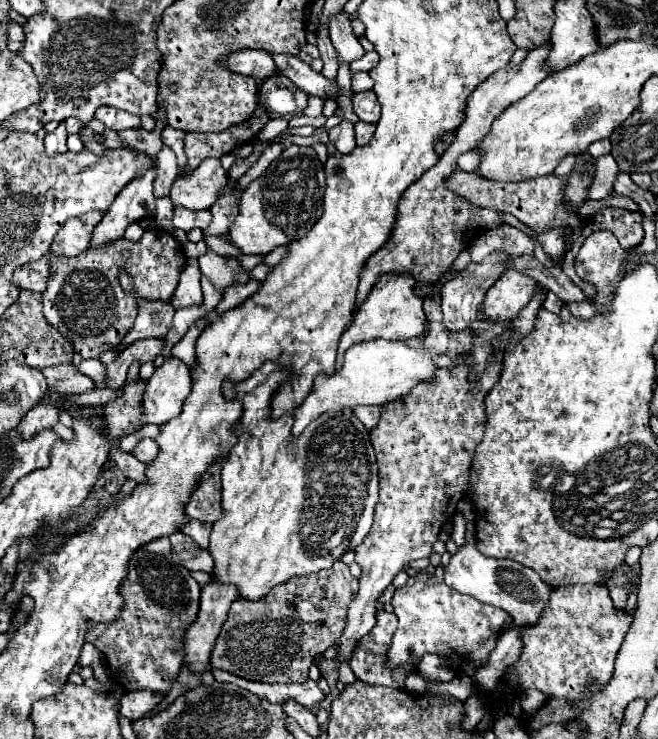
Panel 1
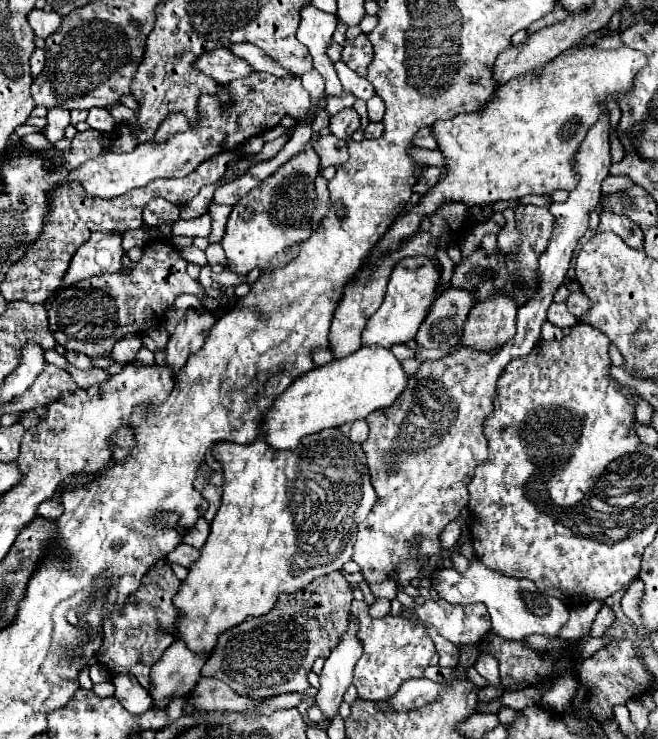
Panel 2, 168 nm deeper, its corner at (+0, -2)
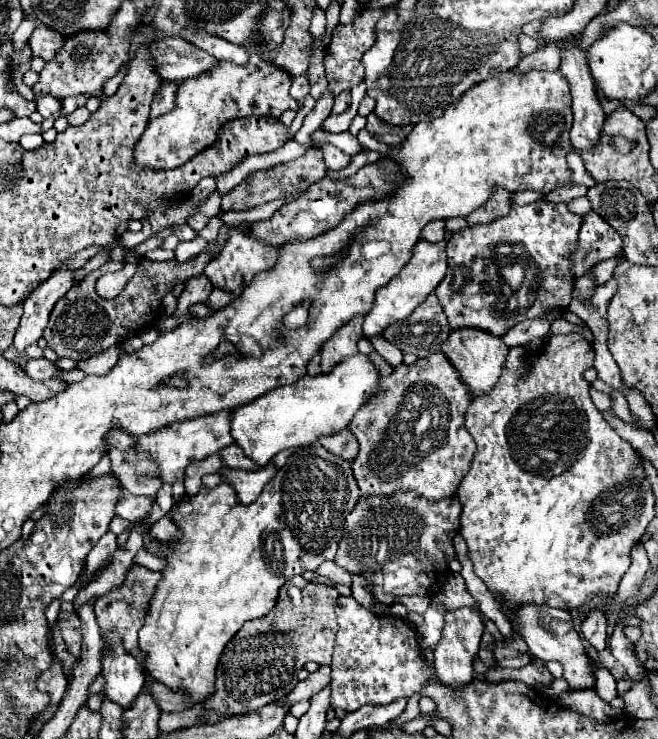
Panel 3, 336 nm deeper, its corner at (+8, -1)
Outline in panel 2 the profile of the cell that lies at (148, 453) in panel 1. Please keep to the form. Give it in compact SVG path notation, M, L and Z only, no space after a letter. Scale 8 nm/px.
M120 429L116 435L114 435L114 459L122 463L122 459L130 459L130 451L134 449L134 435L130 429Z

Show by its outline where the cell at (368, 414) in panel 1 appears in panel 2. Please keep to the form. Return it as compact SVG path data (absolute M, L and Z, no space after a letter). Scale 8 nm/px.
M360 419L360 421L354 421L354 423L346 423L346 425L342 425L340 427L340 431L344 433L344 435L348 435L350 439L354 439L356 443L364 443L366 441L366 437L368 437L368 431L370 431L370 427L368 427L368 423L366 423L366 419Z

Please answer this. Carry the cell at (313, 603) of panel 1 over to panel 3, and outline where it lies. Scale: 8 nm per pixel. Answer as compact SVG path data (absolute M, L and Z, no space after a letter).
M302 576L286 582L282 586L278 602L274 610L264 616L262 620L250 620L242 626L242 630L230 640L224 648L216 672L216 692L214 696L206 698L204 708L214 710L218 714L246 714L250 710L258 710L278 698L284 698L294 686L298 684L298 672L308 660L316 660L318 664L330 664L330 656L334 650L334 636L336 636L336 600L338 592L324 584L312 584Z

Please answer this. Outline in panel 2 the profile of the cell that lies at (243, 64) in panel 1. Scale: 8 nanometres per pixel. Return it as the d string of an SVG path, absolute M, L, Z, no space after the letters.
M220 47L220 49L200 55L196 61L196 67L202 73L216 79L218 83L230 83L230 81L246 77L254 71L244 59L238 59L228 47Z

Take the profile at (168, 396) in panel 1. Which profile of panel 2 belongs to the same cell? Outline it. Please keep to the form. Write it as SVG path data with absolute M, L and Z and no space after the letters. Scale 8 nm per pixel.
M196 309L186 311L174 335L170 335L170 341L166 347L166 367L172 371L174 377L178 377L190 351L198 351L198 347L202 347L206 331L212 325L214 325L214 317L210 313L202 315Z

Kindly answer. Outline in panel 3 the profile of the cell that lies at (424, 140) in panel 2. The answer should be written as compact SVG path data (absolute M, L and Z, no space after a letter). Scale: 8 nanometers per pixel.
M374 112L368 116L368 124L366 124L366 130L370 134L374 134L376 140L388 144L388 146L394 146L394 144L400 144L408 132L410 132L410 126L386 126L386 122L382 122Z

